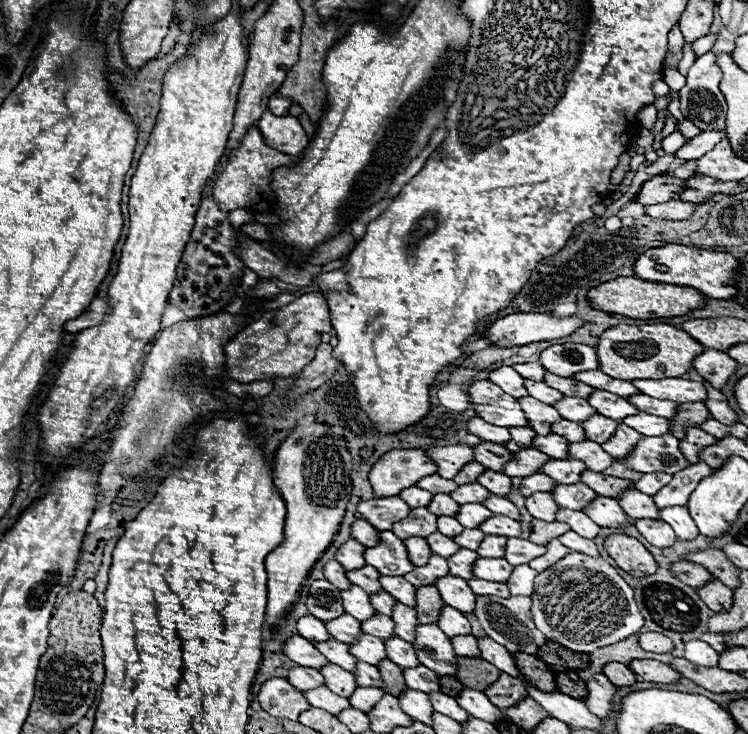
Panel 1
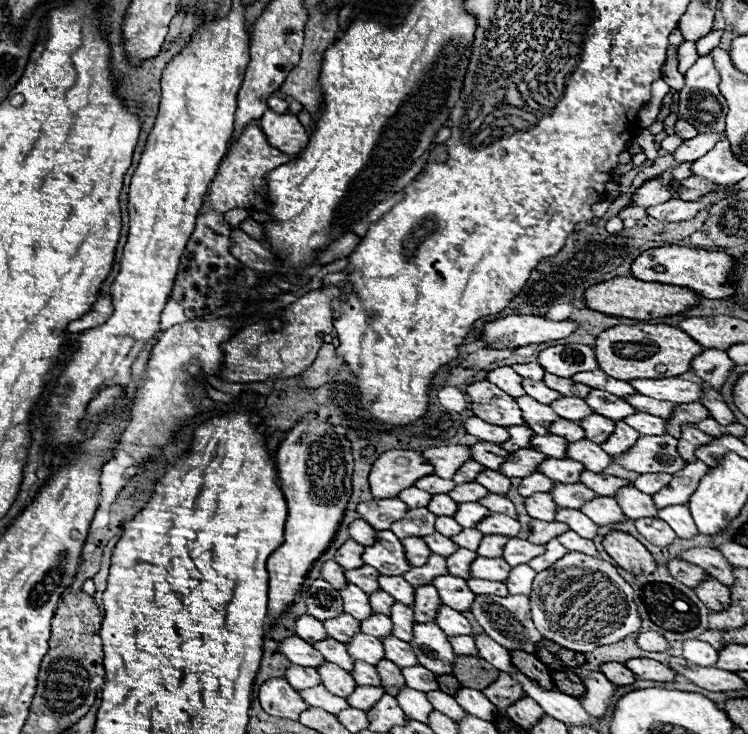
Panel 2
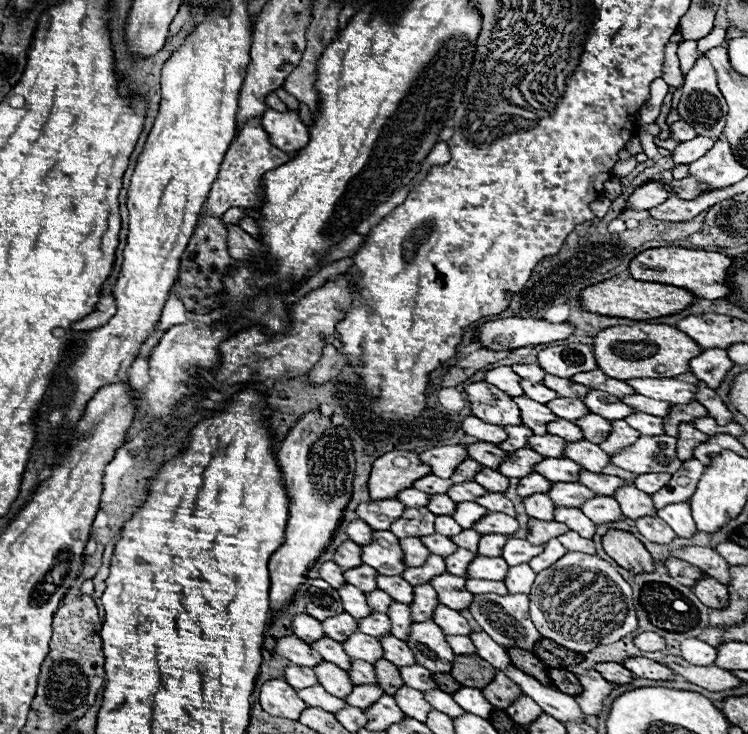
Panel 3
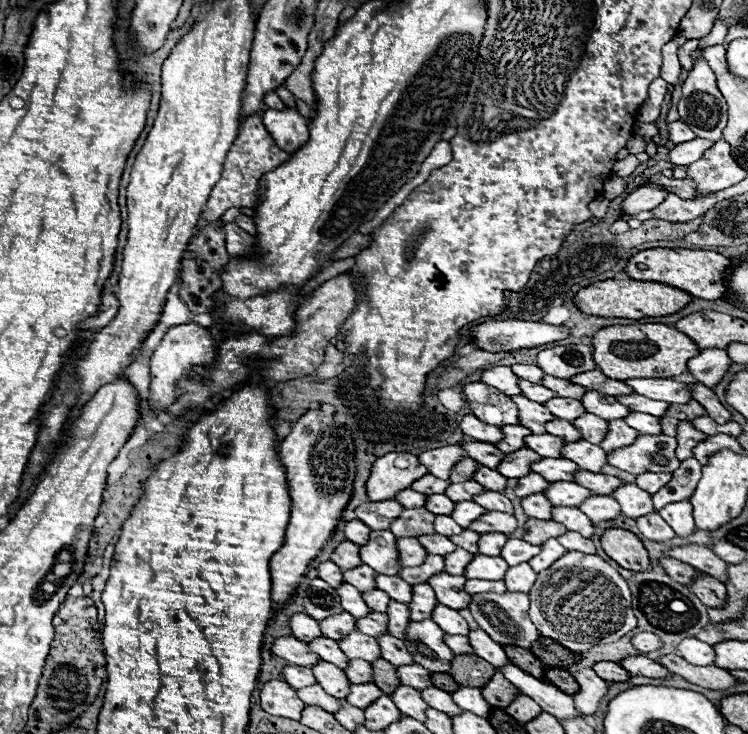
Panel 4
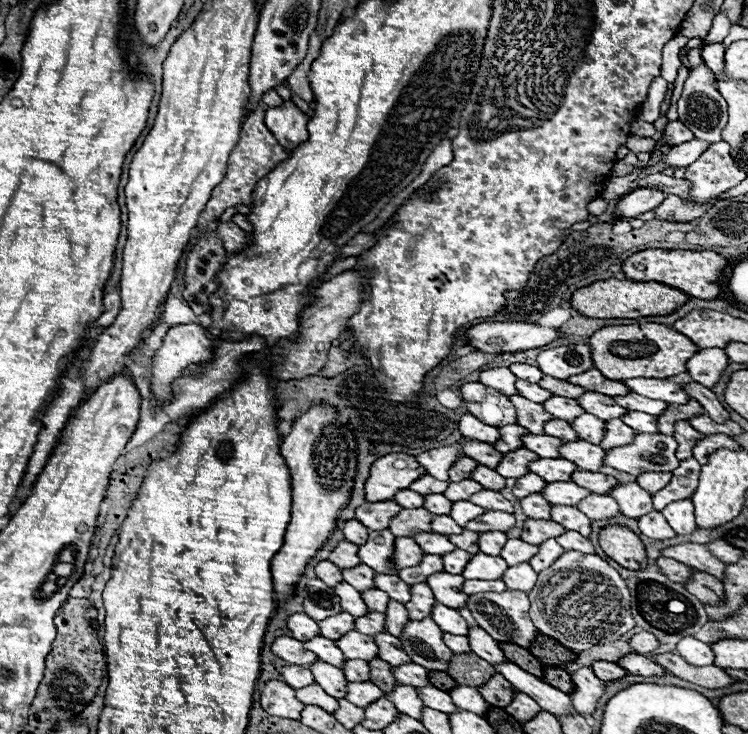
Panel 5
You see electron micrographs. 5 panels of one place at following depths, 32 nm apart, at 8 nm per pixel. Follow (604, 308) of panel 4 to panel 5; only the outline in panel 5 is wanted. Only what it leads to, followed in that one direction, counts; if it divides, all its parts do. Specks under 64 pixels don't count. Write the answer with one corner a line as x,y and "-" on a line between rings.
598,280
584,288
578,288
570,304
572,308
588,318
642,318
642,316
664,316
672,314
678,306
682,306
688,296
676,288
670,288
660,282
632,282
632,280

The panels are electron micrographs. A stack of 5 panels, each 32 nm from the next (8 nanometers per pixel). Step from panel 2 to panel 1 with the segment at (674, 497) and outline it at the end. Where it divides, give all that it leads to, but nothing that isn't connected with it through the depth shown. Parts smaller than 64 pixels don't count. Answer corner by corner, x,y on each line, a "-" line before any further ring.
704,462
690,464
684,470
676,472
674,478
672,478
672,482
654,494
656,506
658,508
686,506
688,504
688,496
696,490
698,482
702,478
706,478
708,474
712,474
712,468
708,464
704,464

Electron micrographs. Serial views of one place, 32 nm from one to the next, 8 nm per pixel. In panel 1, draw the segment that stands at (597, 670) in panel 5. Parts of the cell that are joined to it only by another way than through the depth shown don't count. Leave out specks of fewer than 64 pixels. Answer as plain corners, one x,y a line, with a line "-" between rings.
608,664
608,666
604,666
604,670
602,670
616,686
632,686
638,678
636,678
636,674
628,668
628,666
624,666
624,664

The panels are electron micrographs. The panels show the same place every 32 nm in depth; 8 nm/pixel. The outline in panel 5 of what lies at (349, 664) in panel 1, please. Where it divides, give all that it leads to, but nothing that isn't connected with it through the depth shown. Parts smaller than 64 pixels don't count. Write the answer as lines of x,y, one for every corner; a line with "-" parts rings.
316,636
316,638
308,640
308,642
304,642
304,646
306,646
306,650
314,652
322,662
328,662
328,664
332,664
336,668
342,668
344,662
346,662
344,654
340,654
336,644
332,640
328,640
328,638

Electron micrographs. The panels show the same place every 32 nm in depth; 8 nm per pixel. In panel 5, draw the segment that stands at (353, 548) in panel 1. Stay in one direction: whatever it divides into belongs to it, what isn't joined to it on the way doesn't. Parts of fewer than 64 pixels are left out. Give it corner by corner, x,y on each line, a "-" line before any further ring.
340,542
332,552
330,552
330,558
328,558
332,564
336,564
338,568
352,568
352,566
358,566
360,564
360,558
358,558
358,546
352,544
352,542

